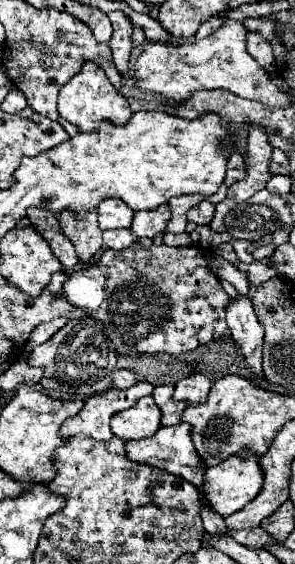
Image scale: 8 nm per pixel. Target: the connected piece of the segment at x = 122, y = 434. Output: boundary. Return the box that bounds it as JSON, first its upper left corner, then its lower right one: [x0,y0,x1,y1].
[112,396,160,440]

